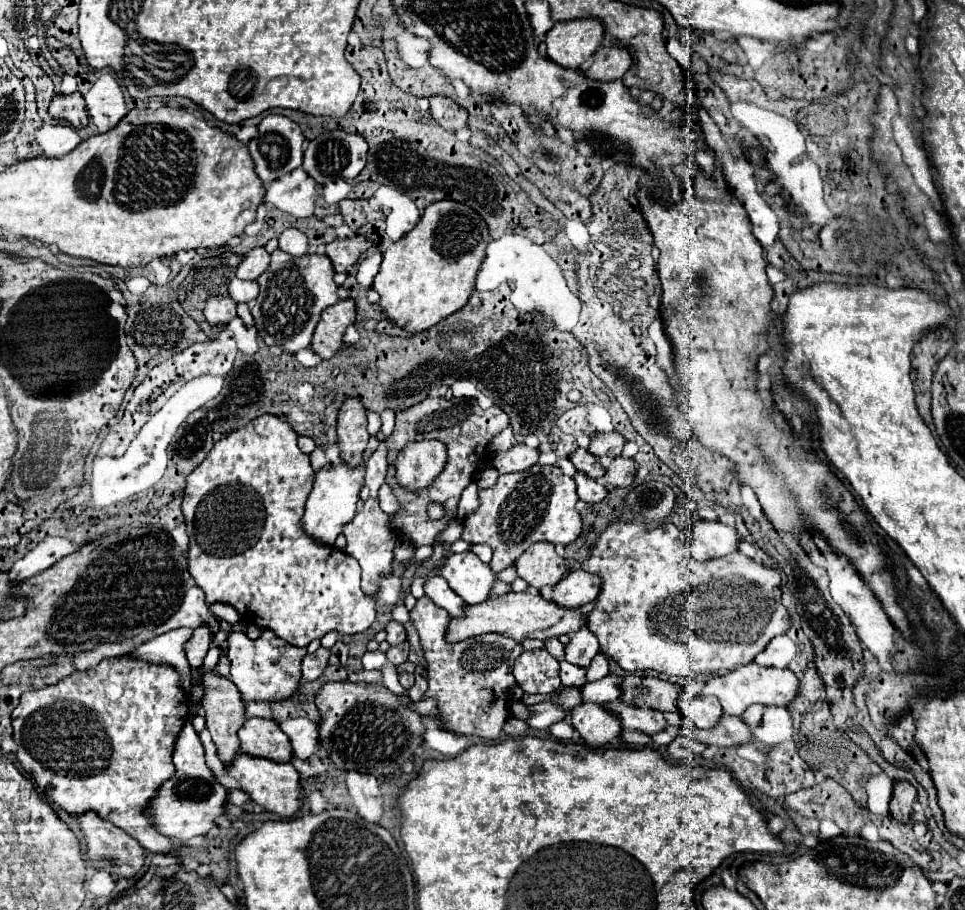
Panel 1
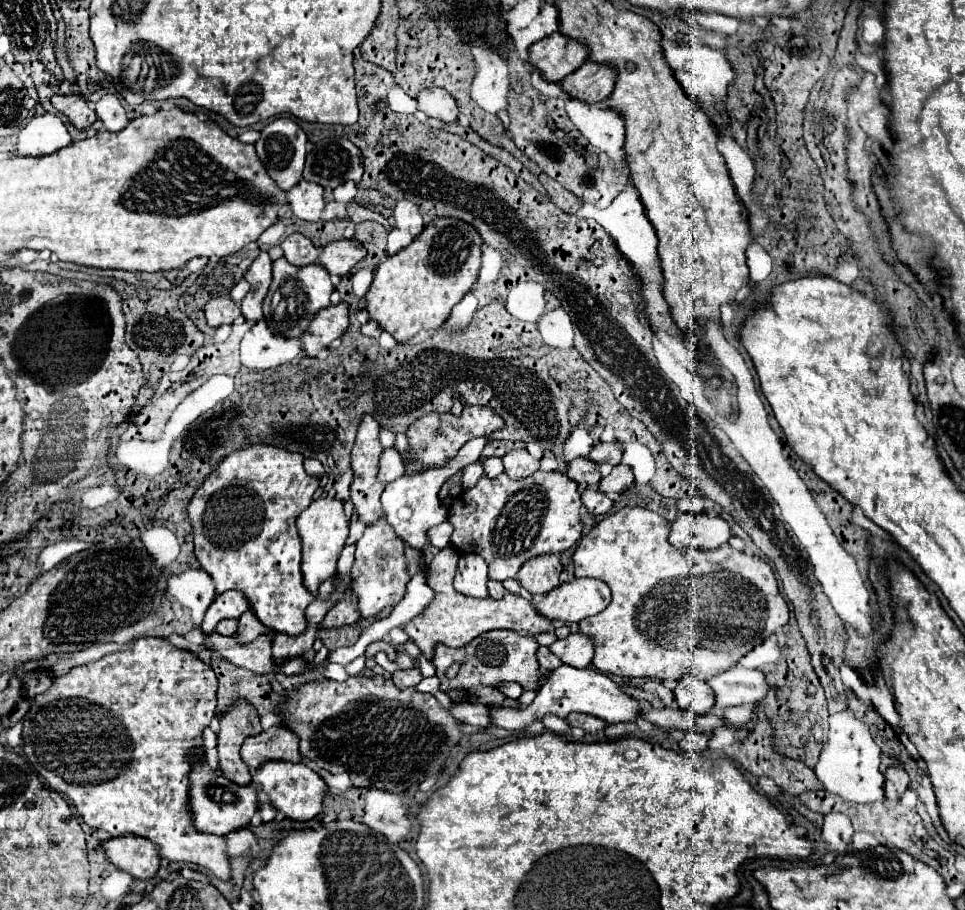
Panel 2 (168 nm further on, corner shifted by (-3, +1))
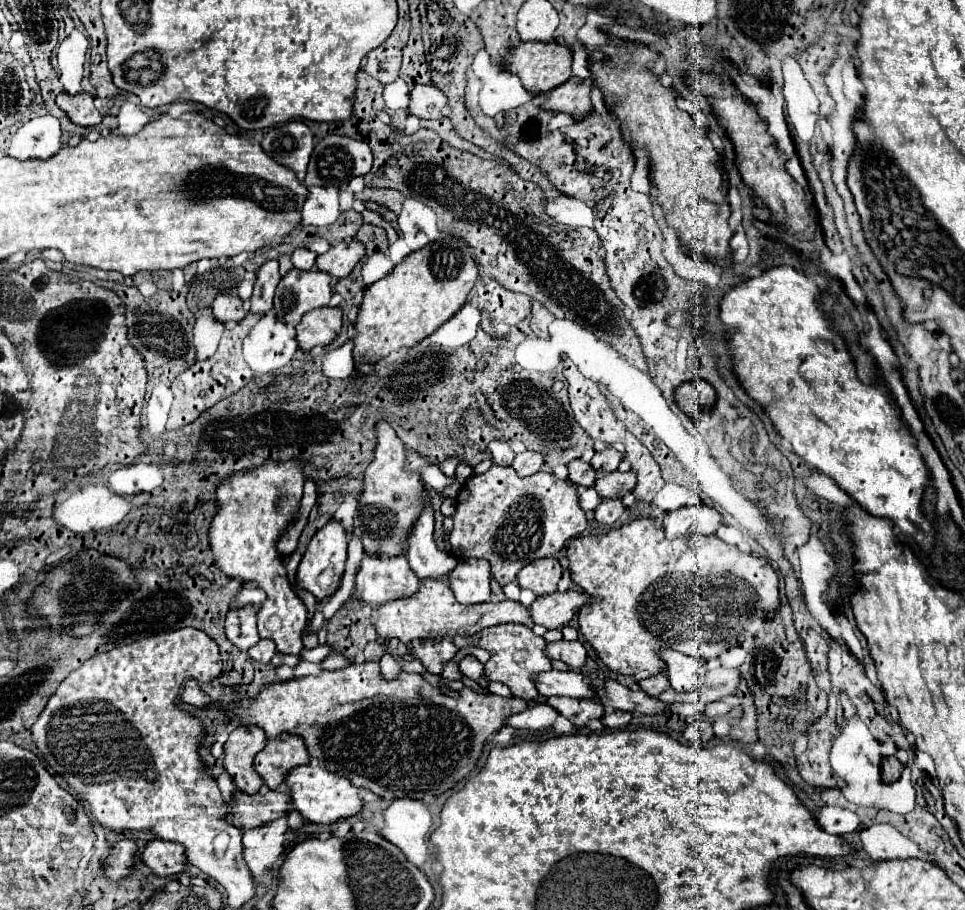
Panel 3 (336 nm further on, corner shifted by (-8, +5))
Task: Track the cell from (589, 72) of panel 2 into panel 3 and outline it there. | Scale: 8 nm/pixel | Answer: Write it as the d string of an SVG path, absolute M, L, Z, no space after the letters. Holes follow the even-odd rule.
M570 78L568 82L560 84L554 88L548 98L540 104L548 112L564 112L574 118L586 116L592 112L592 102L590 102L590 80L580 80L580 78Z

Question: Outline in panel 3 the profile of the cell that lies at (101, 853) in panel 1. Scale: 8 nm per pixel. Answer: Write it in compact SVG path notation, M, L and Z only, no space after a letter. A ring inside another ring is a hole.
M160 838L148 842L146 850L142 852L142 860L156 876L164 876L164 878L186 870L184 846L178 846L176 842L166 842Z

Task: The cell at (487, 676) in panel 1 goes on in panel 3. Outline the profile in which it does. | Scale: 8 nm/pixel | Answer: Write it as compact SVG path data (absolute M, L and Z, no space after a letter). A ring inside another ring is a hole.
M498 624L498 626L490 626L490 628L484 628L480 632L476 632L474 636L456 636L454 644L458 648L462 648L462 646L480 646L480 648L488 650L490 656L492 656L490 662L486 664L486 670L484 670L488 680L504 682L510 688L512 696L518 696L518 698L524 698L524 700L532 700L534 696L538 696L538 690L534 686L532 676L552 668L550 660L544 654L546 640L536 636L524 624Z

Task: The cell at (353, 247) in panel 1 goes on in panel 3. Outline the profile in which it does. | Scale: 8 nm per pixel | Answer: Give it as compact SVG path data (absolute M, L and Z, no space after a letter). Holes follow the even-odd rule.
M352 238L350 242L340 242L332 246L326 254L316 258L318 270L334 276L334 278L346 278L354 266L362 260L364 256L364 246Z

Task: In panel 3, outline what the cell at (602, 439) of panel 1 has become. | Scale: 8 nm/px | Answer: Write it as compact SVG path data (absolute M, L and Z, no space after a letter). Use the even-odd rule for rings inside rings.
M604 448L604 450L600 450L600 452L594 454L594 458L590 460L590 466L596 472L614 472L620 462L622 462L622 454L618 450Z

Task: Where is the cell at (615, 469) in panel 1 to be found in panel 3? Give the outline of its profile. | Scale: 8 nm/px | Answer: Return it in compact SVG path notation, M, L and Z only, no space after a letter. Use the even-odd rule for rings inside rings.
M610 472L596 480L596 492L600 498L622 498L626 492L632 492L636 486L634 472Z

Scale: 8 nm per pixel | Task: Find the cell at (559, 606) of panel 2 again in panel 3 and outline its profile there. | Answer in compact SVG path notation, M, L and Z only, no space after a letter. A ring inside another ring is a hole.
M554 592L548 596L538 596L530 604L530 616L534 624L540 624L544 628L562 628L566 626L574 614L586 604L586 594L584 592Z

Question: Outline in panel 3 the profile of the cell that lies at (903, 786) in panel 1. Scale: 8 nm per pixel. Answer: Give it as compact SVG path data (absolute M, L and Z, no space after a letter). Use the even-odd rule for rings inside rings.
M886 756L884 762L882 762L882 780L884 780L884 782L894 782L894 780L898 780L900 774L902 774L902 768L904 768L904 766L898 762L896 756Z

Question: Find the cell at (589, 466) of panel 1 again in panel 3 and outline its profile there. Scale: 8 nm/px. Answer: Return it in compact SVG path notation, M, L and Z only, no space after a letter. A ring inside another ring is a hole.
M572 460L568 462L568 480L576 486L594 486L594 480L596 480L596 472L594 468L588 464L588 462L582 462L582 460Z

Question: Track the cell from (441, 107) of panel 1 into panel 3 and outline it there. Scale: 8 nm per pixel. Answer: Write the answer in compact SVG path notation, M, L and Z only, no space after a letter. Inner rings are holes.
M418 84L410 92L410 114L430 120L430 118L440 118L442 112L446 110L448 100L442 90L436 86L424 86Z

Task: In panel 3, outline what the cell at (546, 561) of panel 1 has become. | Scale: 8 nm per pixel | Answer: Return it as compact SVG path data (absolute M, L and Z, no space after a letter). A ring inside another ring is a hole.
M556 558L534 560L526 564L516 576L520 588L532 590L536 596L546 596L556 592L560 578L562 578L562 566Z

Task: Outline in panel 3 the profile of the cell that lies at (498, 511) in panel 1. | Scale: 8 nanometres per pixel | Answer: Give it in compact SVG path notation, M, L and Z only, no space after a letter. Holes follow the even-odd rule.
M492 466L488 472L480 476L470 476L468 482L462 486L458 498L456 498L456 514L454 514L454 530L450 534L450 546L452 554L456 558L484 558L490 562L492 578L506 586L508 582L514 582L516 574L530 562L546 556L558 554L564 544L582 534L586 528L586 516L584 510L578 504L576 486L556 478L548 472L536 472L534 476L520 478L516 476L512 466Z

